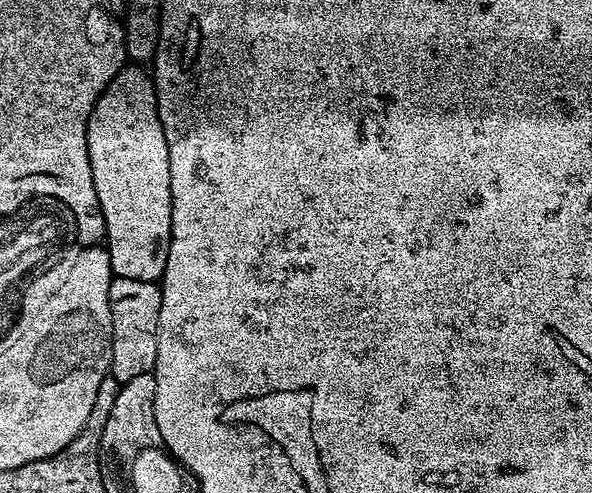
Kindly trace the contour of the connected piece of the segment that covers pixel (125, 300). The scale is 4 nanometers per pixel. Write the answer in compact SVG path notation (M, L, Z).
M113 278L108 294L112 310L112 365L110 373L121 385L134 381L134 377L149 374L158 357L158 321L162 297L156 283Z

